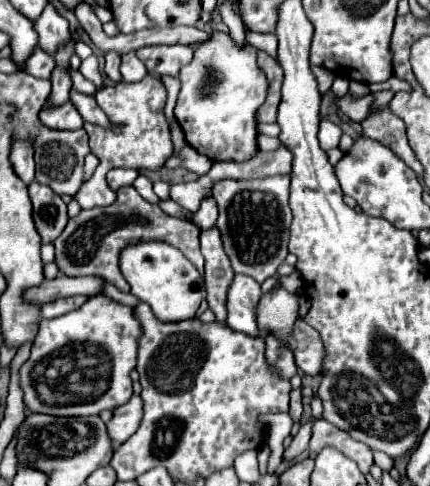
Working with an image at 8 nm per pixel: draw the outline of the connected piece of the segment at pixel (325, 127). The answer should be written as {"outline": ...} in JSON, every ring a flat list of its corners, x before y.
{"outline":[[321,120,321,128,319,128,319,142,321,142,321,148,327,152,331,148,337,148,339,146,339,140,343,136,343,130,331,122,331,120]]}

